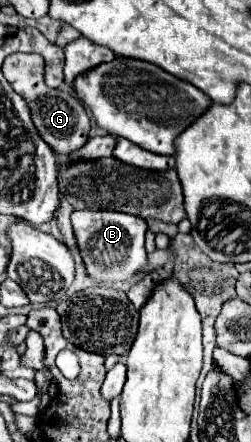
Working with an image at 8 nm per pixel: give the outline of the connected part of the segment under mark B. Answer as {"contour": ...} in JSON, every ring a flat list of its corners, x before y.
{"contour":[[75,210,71,214,71,224,77,238,79,254,83,258,87,276,91,280,95,282,131,280,147,264,147,252,145,252,147,224,143,218,109,210,99,210,99,212]]}

